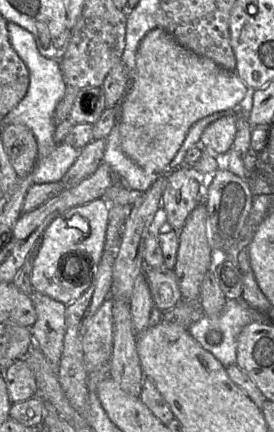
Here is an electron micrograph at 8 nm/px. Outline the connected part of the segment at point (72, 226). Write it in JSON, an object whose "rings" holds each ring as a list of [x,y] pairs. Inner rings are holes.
{"rings":[[[103,198],[76,205],[56,216],[41,237],[39,251],[32,267],[31,285],[34,291],[43,293],[65,305],[77,300],[91,286],[104,251],[109,203]],[[75,260],[83,263],[84,278],[80,285],[73,285],[68,277],[74,275]]]}

